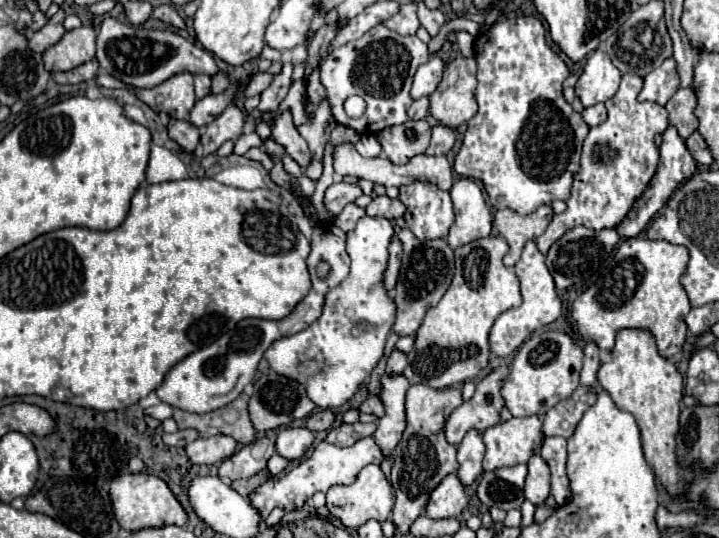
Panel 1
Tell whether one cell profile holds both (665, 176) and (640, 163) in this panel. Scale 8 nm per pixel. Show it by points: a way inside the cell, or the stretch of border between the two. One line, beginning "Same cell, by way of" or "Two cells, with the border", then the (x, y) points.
Two cells, with the border (615, 228), (626, 218), (636, 199), (642, 195), (648, 183), (656, 174), (659, 163), (659, 149)

